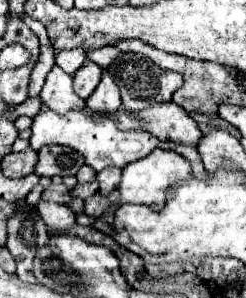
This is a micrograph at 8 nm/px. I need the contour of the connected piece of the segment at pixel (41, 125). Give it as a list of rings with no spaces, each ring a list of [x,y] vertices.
[[[45,110],[39,112],[33,118],[33,126],[31,126],[31,148],[33,150],[41,150],[45,144],[61,144],[61,146],[69,146],[77,152],[81,152],[85,156],[85,164],[89,164],[93,170],[101,172],[107,166],[117,166],[117,168],[125,168],[127,164],[145,158],[149,152],[153,152],[155,148],[163,148],[163,150],[173,150],[181,156],[185,156],[191,166],[193,166],[193,174],[197,176],[205,176],[205,168],[201,164],[199,152],[193,146],[183,146],[183,144],[173,144],[173,142],[161,142],[157,140],[153,134],[147,132],[123,132],[115,126],[113,120],[101,120],[95,122],[91,116],[85,116],[77,110],[73,112],[65,112],[65,114],[57,114],[53,110]]]

